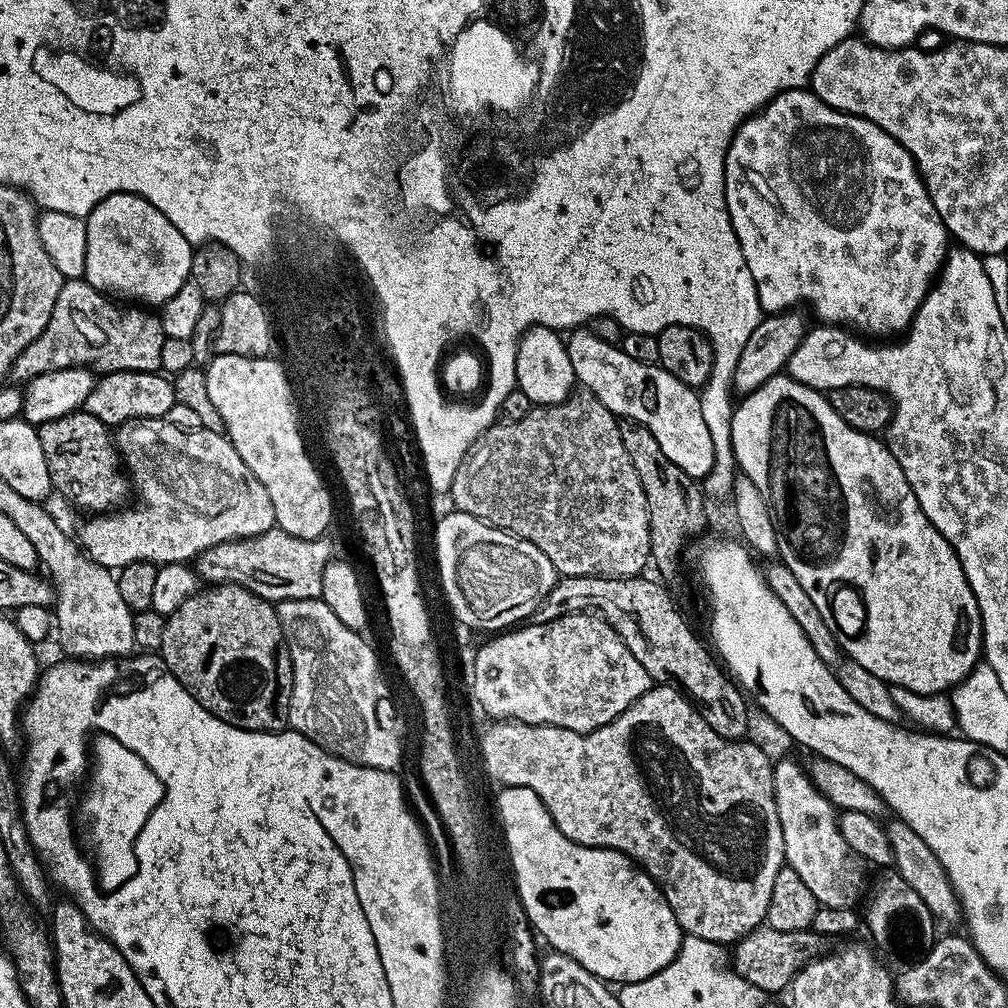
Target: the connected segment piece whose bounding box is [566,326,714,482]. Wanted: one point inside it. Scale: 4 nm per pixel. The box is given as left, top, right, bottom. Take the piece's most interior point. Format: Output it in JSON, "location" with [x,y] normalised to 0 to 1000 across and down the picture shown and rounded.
{"location":[641,390]}

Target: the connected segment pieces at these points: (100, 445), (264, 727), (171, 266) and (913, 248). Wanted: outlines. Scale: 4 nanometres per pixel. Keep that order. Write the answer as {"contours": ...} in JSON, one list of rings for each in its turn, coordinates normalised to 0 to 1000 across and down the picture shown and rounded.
{"contours":[[[[76,407],[39,422],[38,428],[52,483],[57,489],[60,487],[69,499],[76,500],[79,504],[88,504],[88,509],[91,510],[107,510],[124,499],[122,496],[127,492],[127,484],[129,488],[129,476],[121,463],[121,453],[115,447],[115,438],[108,422],[93,415],[93,411]]],[[[213,579],[204,582],[206,584],[195,585],[190,591],[185,593],[175,605],[165,611],[164,628],[161,632],[161,639],[157,646],[163,661],[173,673],[189,690],[191,690],[202,703],[210,710],[216,711],[220,716],[224,716],[233,722],[239,722],[245,726],[281,726],[286,722],[286,701],[288,700],[288,688],[290,688],[290,654],[286,648],[286,638],[282,635],[282,626],[276,617],[274,599],[269,595],[256,593],[248,585],[244,585],[235,579]]],[[[111,190],[97,199],[85,216],[85,264],[81,276],[104,292],[128,294],[131,297],[128,299],[143,304],[162,304],[177,292],[177,288],[181,288],[183,282],[188,281],[191,249],[191,239],[186,238],[167,213],[154,206],[148,198],[132,190]]],[[[805,89],[774,92],[730,128],[726,144],[722,146],[722,153],[718,158],[720,204],[724,220],[728,224],[728,232],[736,244],[736,256],[740,256],[744,276],[748,276],[754,304],[759,311],[774,312],[779,308],[789,307],[792,304],[789,302],[798,301],[803,302],[817,316],[814,318],[821,323],[854,325],[849,327],[854,330],[862,329],[865,333],[881,333],[884,329],[893,328],[896,330],[904,322],[905,314],[909,313],[914,299],[938,261],[942,235],[931,208],[927,208],[927,200],[919,188],[909,160],[902,151],[869,123],[861,123],[858,128],[849,128],[845,123],[848,123],[846,116],[838,115],[836,111],[819,105],[819,101],[815,101]]]]}

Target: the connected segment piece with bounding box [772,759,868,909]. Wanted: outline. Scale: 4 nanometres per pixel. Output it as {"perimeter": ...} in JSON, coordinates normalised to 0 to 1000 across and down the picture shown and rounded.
{"perimeter":[[[771,753],[766,771],[781,860],[786,861],[796,875],[800,875],[811,898],[848,902],[853,888],[857,889],[859,885],[857,876],[861,873],[861,861],[859,854],[840,838],[833,825],[830,803],[806,778],[799,759],[790,754]]]}

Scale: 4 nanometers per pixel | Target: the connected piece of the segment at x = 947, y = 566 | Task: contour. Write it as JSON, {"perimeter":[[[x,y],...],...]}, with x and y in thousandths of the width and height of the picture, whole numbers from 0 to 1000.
{"perimeter":[[[781,371],[764,374],[758,382],[739,392],[734,399],[729,402],[726,411],[727,453],[733,467],[742,472],[744,478],[752,482],[752,486],[756,486],[756,494],[763,503],[764,518],[767,519],[771,531],[773,559],[783,563],[805,596],[812,601],[812,607],[815,609],[819,621],[833,639],[834,648],[851,657],[852,661],[857,661],[863,669],[877,675],[882,681],[907,685],[911,688],[937,688],[953,679],[974,655],[976,618],[970,605],[970,593],[966,593],[966,585],[962,585],[962,577],[950,550],[919,514],[907,486],[903,486],[903,478],[899,478],[899,470],[895,470],[895,462],[891,462],[880,439],[868,432],[847,427],[830,411],[827,403],[823,403],[818,390],[800,383]]]}

